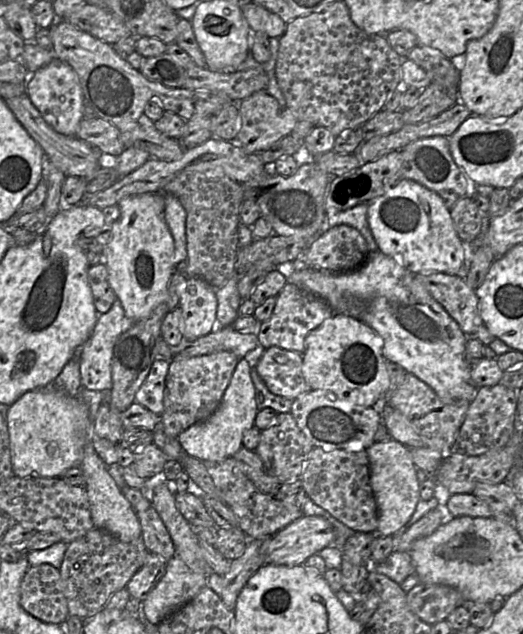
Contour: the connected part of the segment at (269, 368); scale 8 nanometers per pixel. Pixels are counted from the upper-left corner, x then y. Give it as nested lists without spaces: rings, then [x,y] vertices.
[[[272,346],[263,352],[256,371],[270,392],[295,400],[310,390],[302,373],[303,355],[299,352]]]

